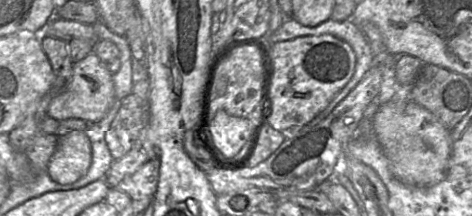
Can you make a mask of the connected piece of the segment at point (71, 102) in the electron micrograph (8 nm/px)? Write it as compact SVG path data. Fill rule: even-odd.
M92 51L81 61L73 63L69 85L63 93L50 101L47 115L58 121L77 118L94 123L101 120L117 99L112 76Z

